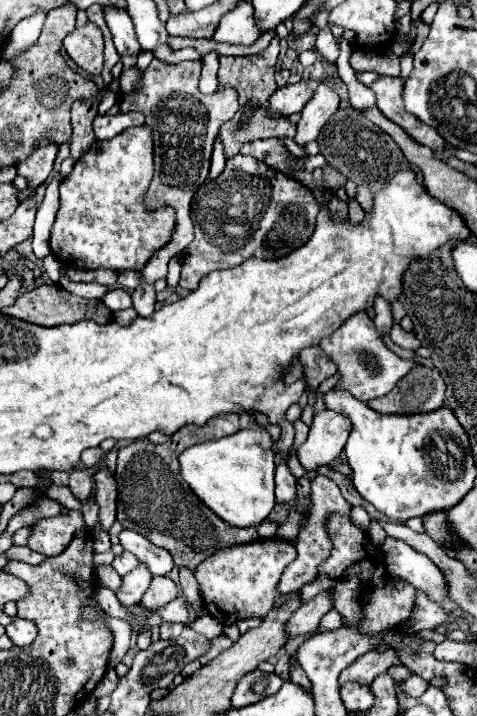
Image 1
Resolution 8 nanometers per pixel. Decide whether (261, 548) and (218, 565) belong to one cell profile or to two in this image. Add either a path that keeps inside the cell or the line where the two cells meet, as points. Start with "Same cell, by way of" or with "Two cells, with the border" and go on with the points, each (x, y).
Same cell, by way of (239, 553)

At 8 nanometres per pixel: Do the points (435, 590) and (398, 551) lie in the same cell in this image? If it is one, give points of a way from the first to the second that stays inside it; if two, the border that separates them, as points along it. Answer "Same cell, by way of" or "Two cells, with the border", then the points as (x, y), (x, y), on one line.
Same cell, by way of (421, 569)

